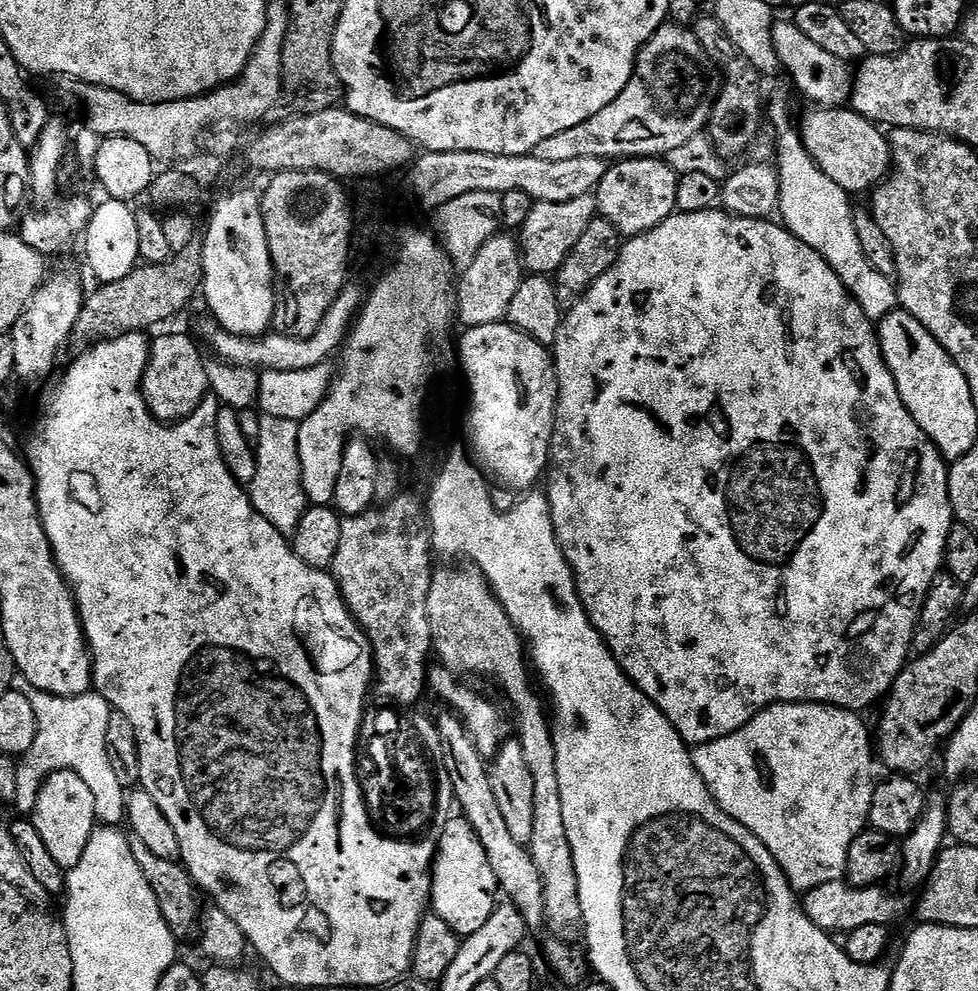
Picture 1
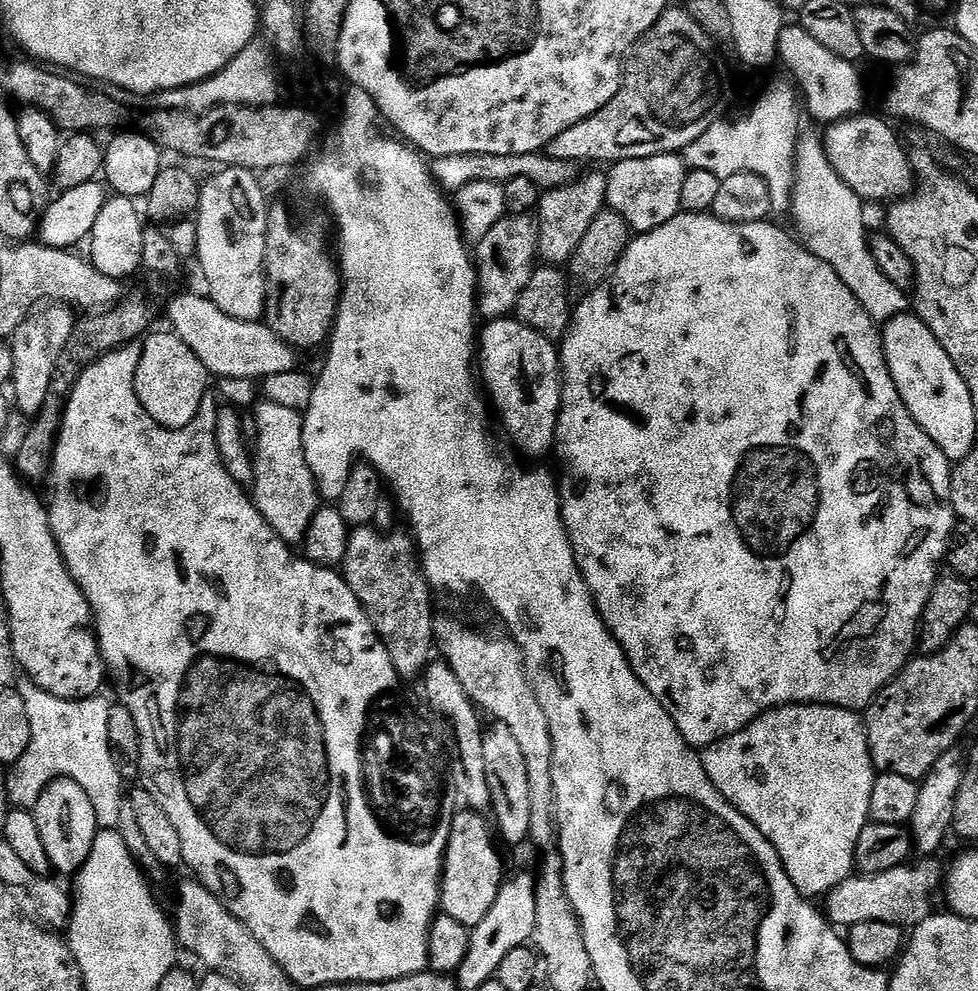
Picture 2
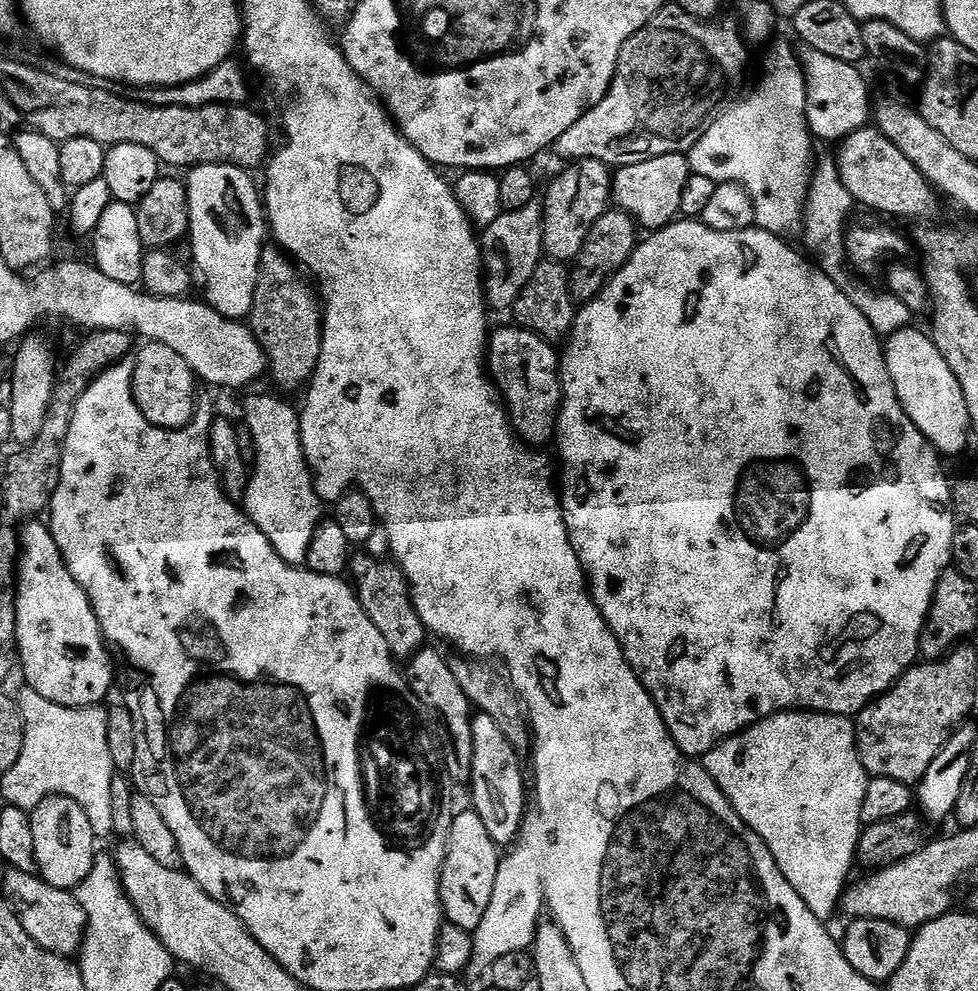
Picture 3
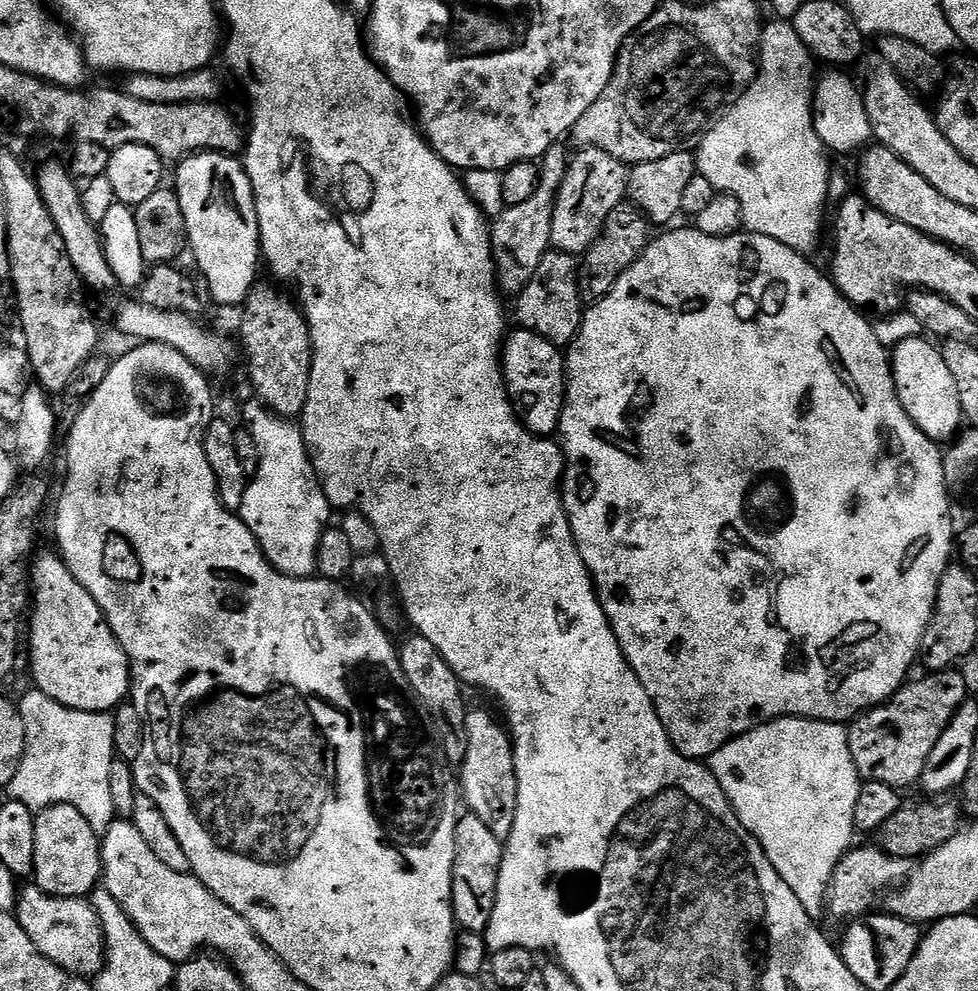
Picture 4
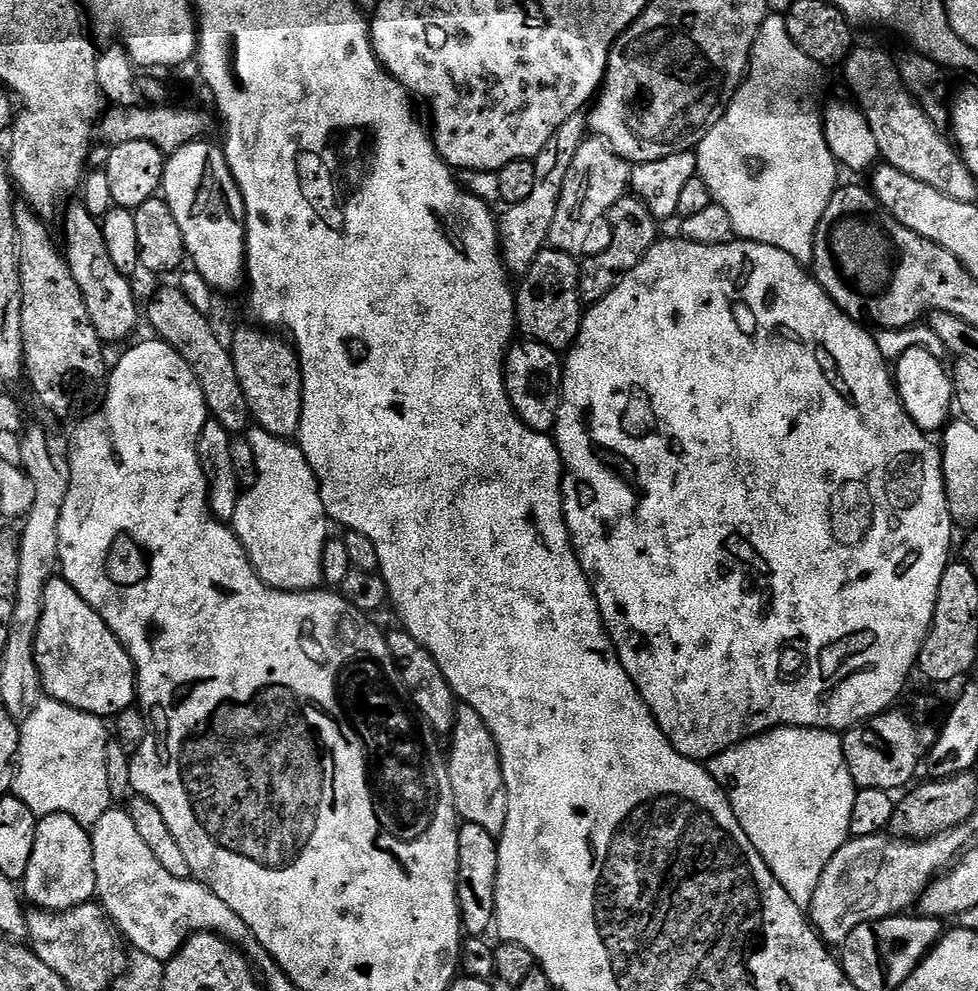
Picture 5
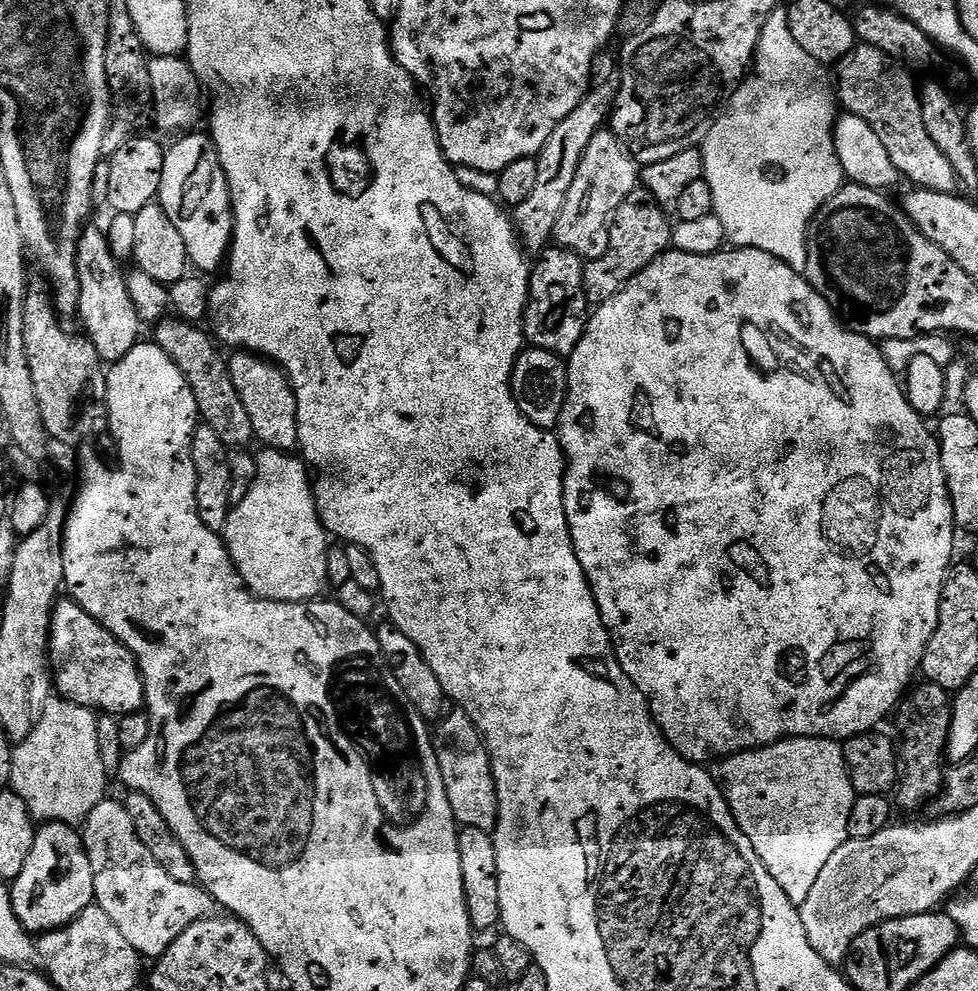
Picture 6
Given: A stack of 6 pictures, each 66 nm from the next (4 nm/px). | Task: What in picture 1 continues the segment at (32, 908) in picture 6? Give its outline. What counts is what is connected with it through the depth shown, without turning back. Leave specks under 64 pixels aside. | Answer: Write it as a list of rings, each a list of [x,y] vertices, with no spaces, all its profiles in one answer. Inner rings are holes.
[[[70,770],[51,772],[40,785],[40,792],[36,796],[36,809],[30,813],[30,819],[42,842],[46,842],[50,858],[54,858],[60,868],[70,869],[82,858],[86,842],[90,842],[93,830],[98,827],[94,794],[90,794],[90,786],[86,786],[86,782],[78,778],[78,774]]]

